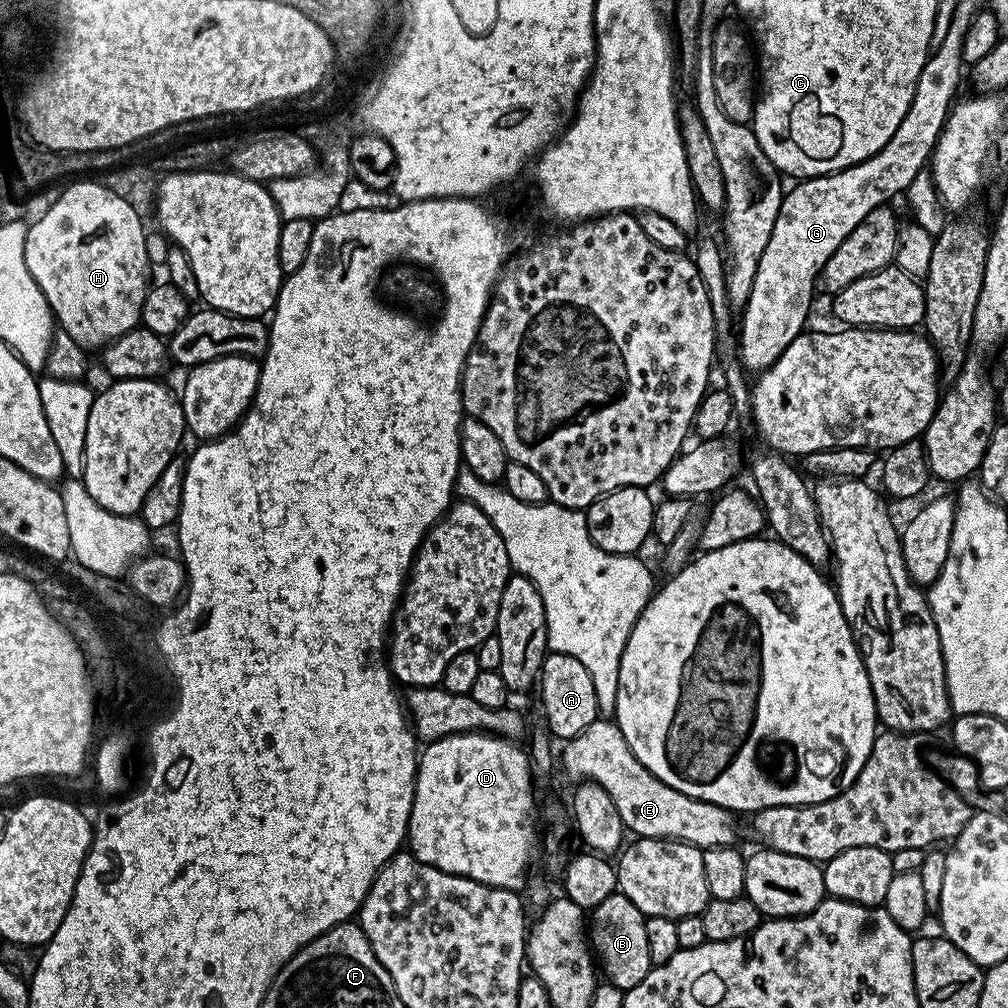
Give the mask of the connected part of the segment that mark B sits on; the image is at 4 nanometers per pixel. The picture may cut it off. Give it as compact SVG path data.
M618 890L612 892L606 902L591 909L586 931L603 979L625 993L638 986L638 982L642 982L654 967L650 958L650 942L646 938L646 918L642 910L638 910L638 906Z

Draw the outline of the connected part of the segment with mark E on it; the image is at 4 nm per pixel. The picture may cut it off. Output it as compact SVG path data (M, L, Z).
M597 718L582 734L563 745L564 764L573 772L576 778L587 778L593 784L601 784L614 798L614 806L618 806L618 814L622 818L625 829L633 837L654 838L655 840L679 840L682 844L692 844L695 848L727 848L735 845L737 817L728 809L711 804L705 800L695 800L662 782L657 776L652 776L642 762L630 750L626 738L622 738L622 730L611 719Z

